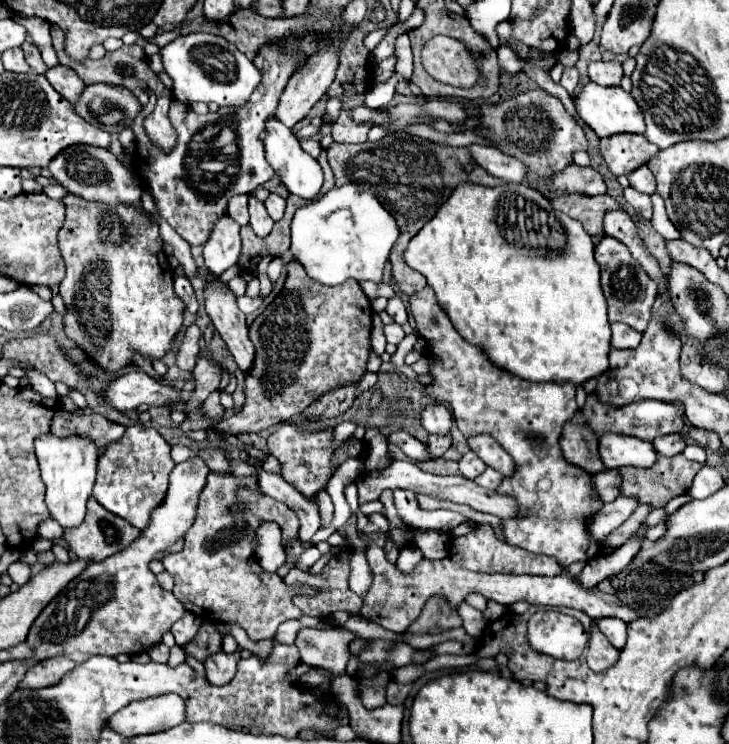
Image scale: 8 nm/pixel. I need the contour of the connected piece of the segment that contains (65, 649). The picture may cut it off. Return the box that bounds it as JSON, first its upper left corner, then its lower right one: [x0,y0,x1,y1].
[28,458,208,664]

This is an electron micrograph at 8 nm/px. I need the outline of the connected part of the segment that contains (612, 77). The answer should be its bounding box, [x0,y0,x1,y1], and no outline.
[588,62,622,86]

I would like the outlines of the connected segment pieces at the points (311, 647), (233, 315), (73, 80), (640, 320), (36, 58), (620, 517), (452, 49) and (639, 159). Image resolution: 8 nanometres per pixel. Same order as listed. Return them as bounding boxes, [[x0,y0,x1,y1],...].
[[296,628,356,678],[206,282,254,374],[46,66,84,102],[594,236,658,332],[20,42,46,74],[588,496,638,542],[422,36,478,88],[600,136,658,176]]

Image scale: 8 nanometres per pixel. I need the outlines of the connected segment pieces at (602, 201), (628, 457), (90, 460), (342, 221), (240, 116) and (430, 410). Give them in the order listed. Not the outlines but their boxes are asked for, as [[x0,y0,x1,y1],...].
[[550,194,622,236],[600,436,658,470],[36,434,98,528],[292,184,398,286],[130,46,294,246],[420,404,452,436]]

